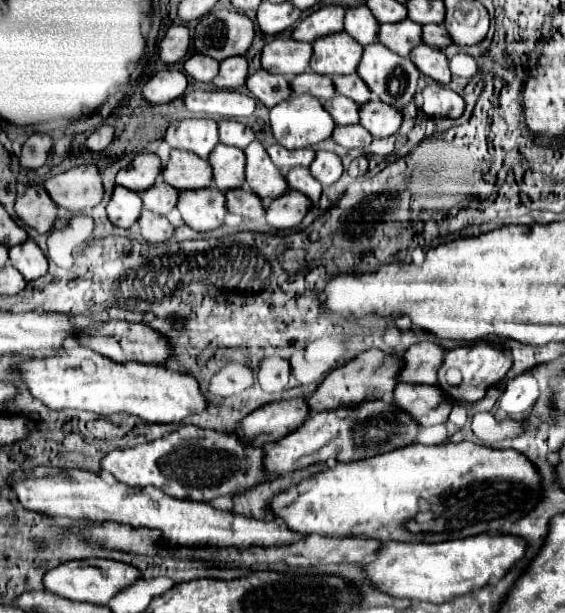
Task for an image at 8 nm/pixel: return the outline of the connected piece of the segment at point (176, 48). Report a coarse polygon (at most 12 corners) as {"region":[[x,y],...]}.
{"region":[[171,26],[159,44],[165,64],[181,62],[191,46],[187,26]]}

